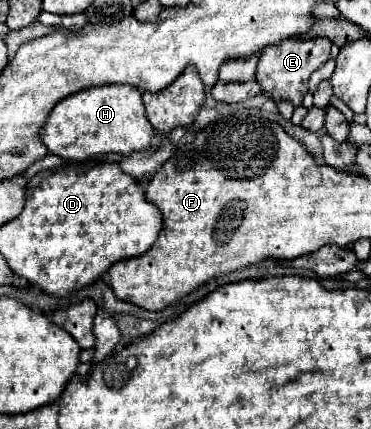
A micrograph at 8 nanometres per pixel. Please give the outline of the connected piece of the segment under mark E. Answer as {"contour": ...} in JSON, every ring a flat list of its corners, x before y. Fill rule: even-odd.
{"contour":[[283,40,275,46,267,46,261,52,255,78,273,100,289,100,293,106,299,106,307,94,309,76,330,59,330,51,329,40]]}

